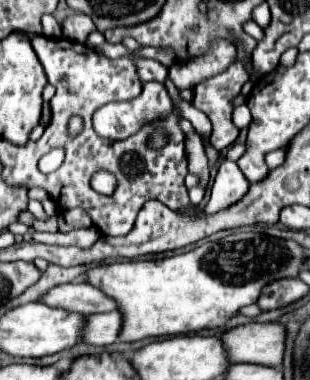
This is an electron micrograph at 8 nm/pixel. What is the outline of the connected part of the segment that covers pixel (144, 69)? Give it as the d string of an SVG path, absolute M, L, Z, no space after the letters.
M140 58L140 60L136 60L136 66L138 66L138 74L140 74L140 80L142 82L156 80L156 82L162 82L164 84L166 78L168 78L168 70L160 62Z

